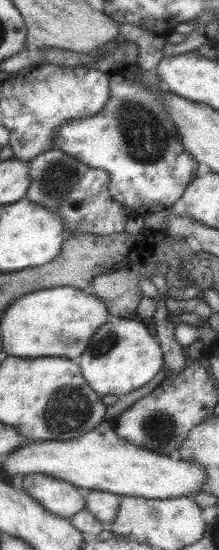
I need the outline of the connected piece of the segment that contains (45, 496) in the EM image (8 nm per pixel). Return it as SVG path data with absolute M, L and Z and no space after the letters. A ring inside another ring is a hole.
M29 474L23 478L23 491L37 500L48 512L69 519L85 509L85 493L59 478Z

